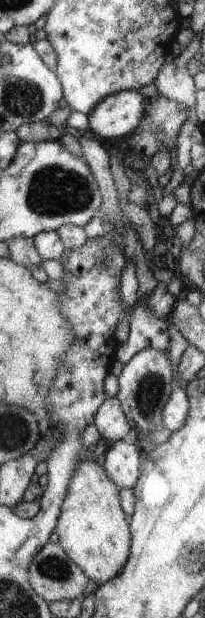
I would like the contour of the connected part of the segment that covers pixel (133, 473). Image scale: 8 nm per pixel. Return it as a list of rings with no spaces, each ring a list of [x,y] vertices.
[[[119,439],[108,445],[104,454],[104,469],[108,477],[121,489],[133,488],[140,475],[140,444]]]

